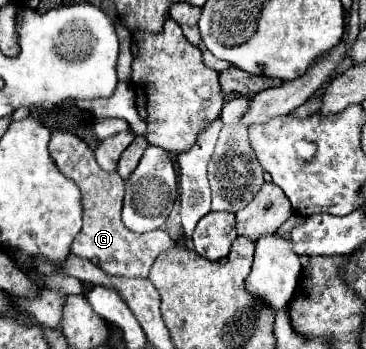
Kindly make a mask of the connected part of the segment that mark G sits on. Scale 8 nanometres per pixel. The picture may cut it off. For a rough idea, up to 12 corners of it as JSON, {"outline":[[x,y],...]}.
{"outline":[[53,132],[49,154],[83,196],[71,254],[111,276],[147,278],[175,246],[167,230],[121,222],[123,180]]}

